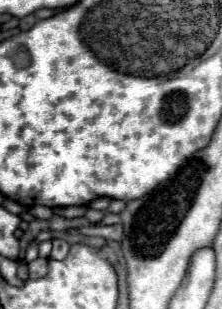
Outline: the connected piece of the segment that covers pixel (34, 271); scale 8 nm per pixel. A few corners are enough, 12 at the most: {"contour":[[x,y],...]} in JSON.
{"contour":[[47,259],[29,263],[29,277],[37,279],[47,273]]}

